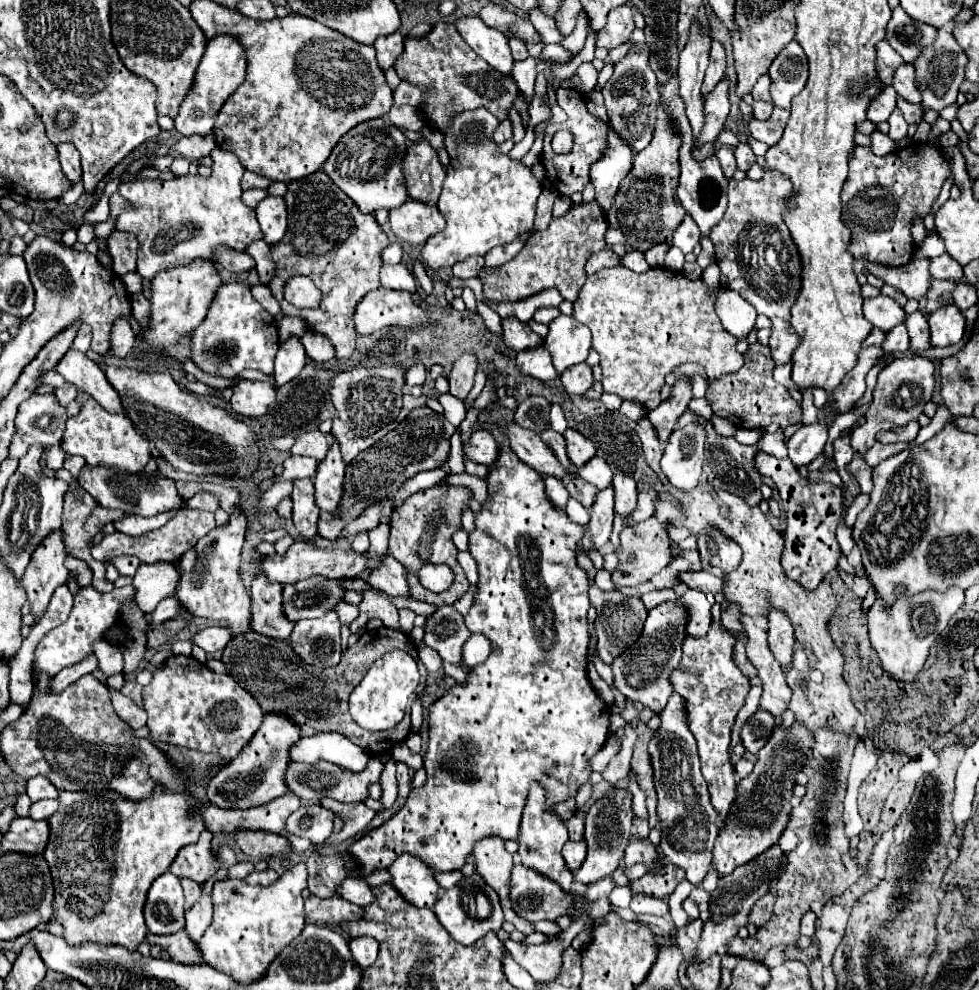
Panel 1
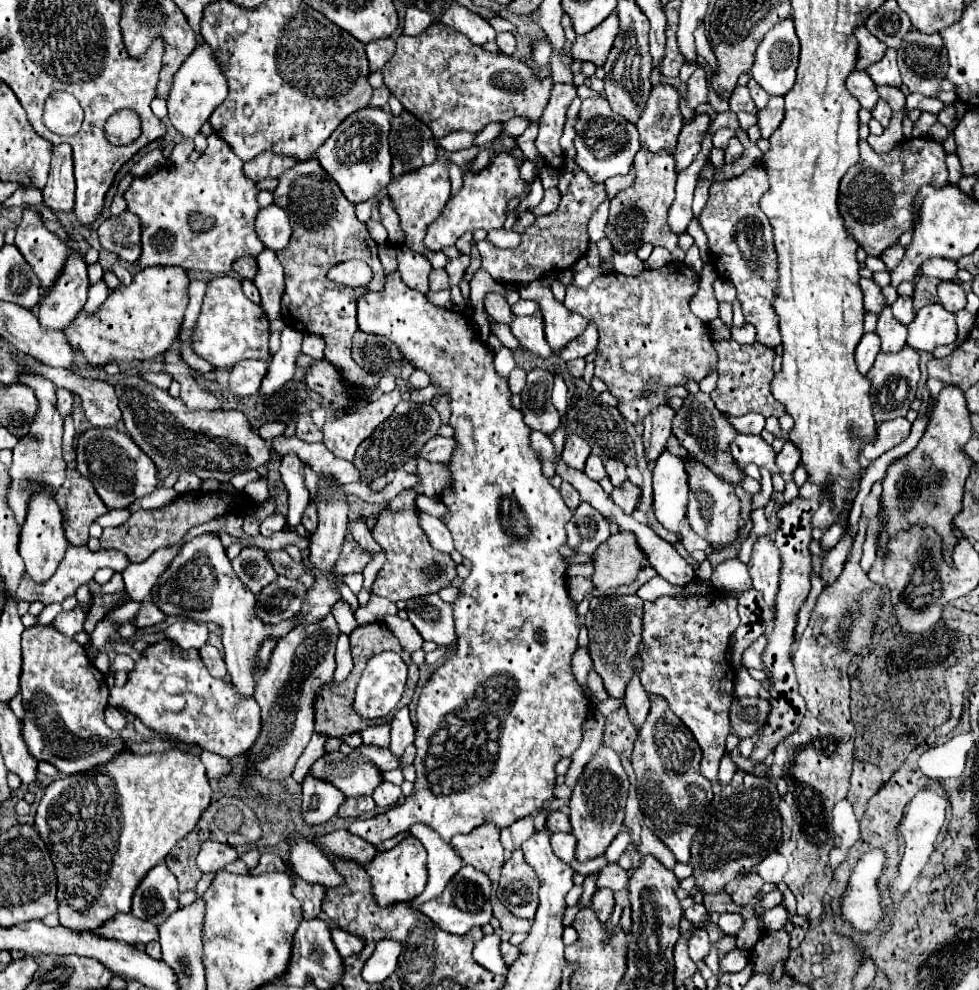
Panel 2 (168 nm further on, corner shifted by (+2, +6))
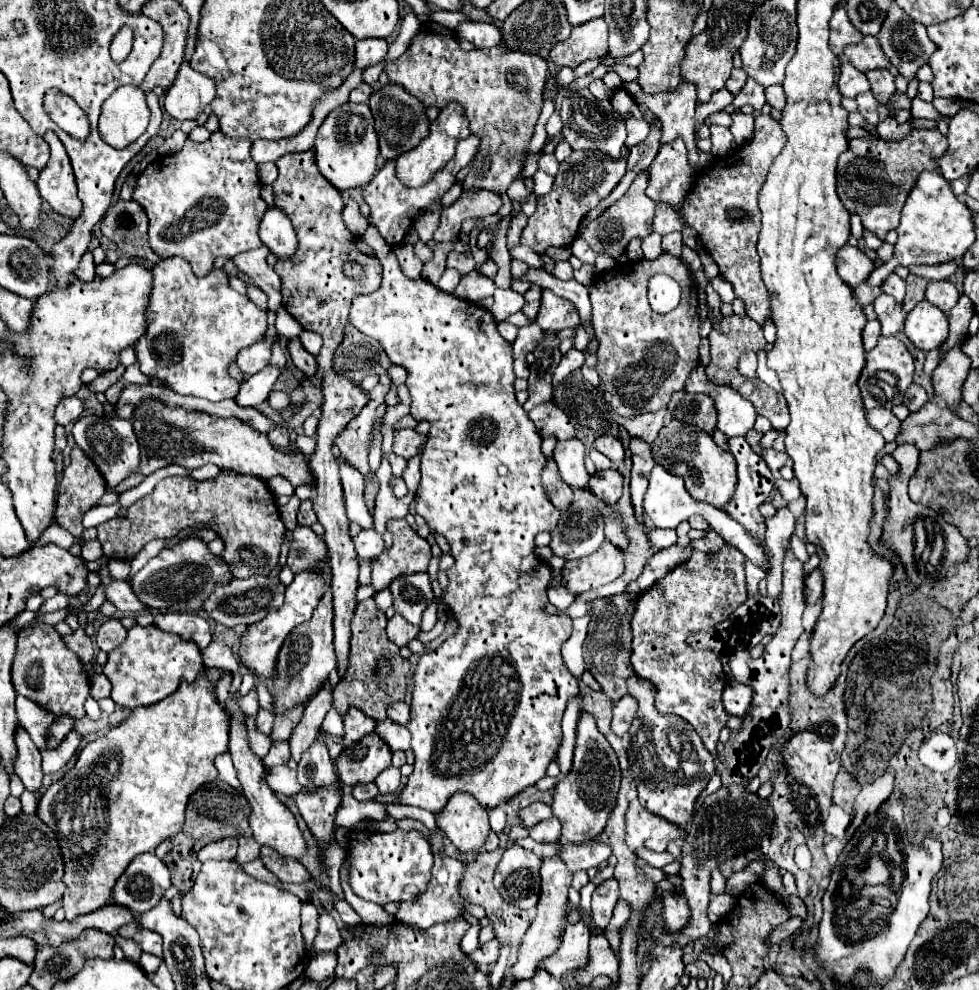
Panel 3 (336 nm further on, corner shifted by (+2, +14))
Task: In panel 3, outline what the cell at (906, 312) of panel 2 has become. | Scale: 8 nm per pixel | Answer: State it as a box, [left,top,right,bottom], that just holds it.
[880,273,906,303]

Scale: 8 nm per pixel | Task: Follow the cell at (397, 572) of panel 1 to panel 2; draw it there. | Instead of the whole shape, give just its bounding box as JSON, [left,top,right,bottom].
[350,521,382,555]

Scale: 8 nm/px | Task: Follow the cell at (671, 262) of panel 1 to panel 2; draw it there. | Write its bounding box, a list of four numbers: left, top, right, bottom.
[646,247,672,269]

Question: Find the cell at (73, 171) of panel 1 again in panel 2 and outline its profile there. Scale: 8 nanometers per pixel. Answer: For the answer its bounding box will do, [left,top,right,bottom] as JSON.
[44,143,75,211]

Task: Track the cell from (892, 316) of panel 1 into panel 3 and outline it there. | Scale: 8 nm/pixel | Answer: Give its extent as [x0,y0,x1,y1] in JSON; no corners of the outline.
[836,245,874,287]

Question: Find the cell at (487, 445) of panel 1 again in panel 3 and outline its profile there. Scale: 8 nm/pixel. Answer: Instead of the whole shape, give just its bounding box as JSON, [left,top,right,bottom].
[392,429,426,459]

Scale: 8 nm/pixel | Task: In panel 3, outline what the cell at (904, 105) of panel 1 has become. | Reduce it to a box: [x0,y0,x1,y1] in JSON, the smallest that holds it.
[866,69,896,105]

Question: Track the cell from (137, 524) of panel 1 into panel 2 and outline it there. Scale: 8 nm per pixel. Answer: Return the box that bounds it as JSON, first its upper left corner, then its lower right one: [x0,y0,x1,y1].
[96,509,132,527]

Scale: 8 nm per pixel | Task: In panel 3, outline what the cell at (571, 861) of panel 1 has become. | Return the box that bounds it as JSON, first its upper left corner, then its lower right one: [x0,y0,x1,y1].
[528,817,560,843]

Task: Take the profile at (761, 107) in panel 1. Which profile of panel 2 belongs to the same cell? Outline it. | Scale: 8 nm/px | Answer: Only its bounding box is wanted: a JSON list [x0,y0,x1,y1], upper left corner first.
[730,87,758,113]

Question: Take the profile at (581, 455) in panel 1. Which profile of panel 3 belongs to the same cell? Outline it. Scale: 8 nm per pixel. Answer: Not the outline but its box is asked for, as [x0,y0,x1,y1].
[554,439,588,491]

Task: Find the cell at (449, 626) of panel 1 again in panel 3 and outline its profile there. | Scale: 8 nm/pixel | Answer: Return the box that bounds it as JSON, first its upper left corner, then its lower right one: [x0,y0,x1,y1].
[388,573,434,625]

